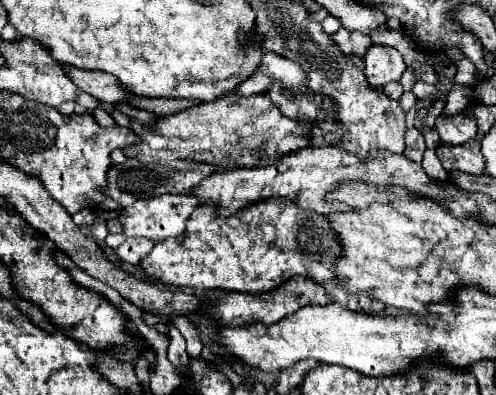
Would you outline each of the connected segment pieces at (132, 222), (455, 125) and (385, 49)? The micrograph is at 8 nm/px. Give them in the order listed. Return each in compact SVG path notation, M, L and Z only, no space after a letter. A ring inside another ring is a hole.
M163 194L161 196L150 196L148 200L138 200L129 206L129 208L123 208L121 214L119 214L119 222L123 226L123 232L127 236L141 236L141 238L149 238L153 242L163 242L163 240L175 239L179 234L183 234L183 230L187 230L187 224L189 224L189 218L195 210L201 208L197 198L192 198L190 194Z
M457 114L453 118L439 116L435 128L441 136L441 142L445 142L445 144L465 144L465 142L473 140L477 134L475 120L465 114Z
M371 46L363 56L363 62L365 62L365 76L373 86L397 82L407 70L403 56L391 46Z

